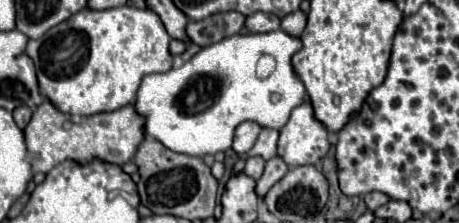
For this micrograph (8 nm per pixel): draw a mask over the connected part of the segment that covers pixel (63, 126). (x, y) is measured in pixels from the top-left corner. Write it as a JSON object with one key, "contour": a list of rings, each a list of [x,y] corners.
{"contour":[[[43,101],[33,113],[27,127],[23,129],[23,135],[25,135],[25,145],[29,151],[33,171],[49,173],[55,165],[67,159],[79,165],[87,165],[93,159],[113,163],[113,165],[123,165],[131,161],[139,143],[145,137],[143,123],[145,119],[135,113],[133,105],[121,107],[111,113],[97,113],[97,115],[81,117],[81,115],[61,113],[49,101]]]}

